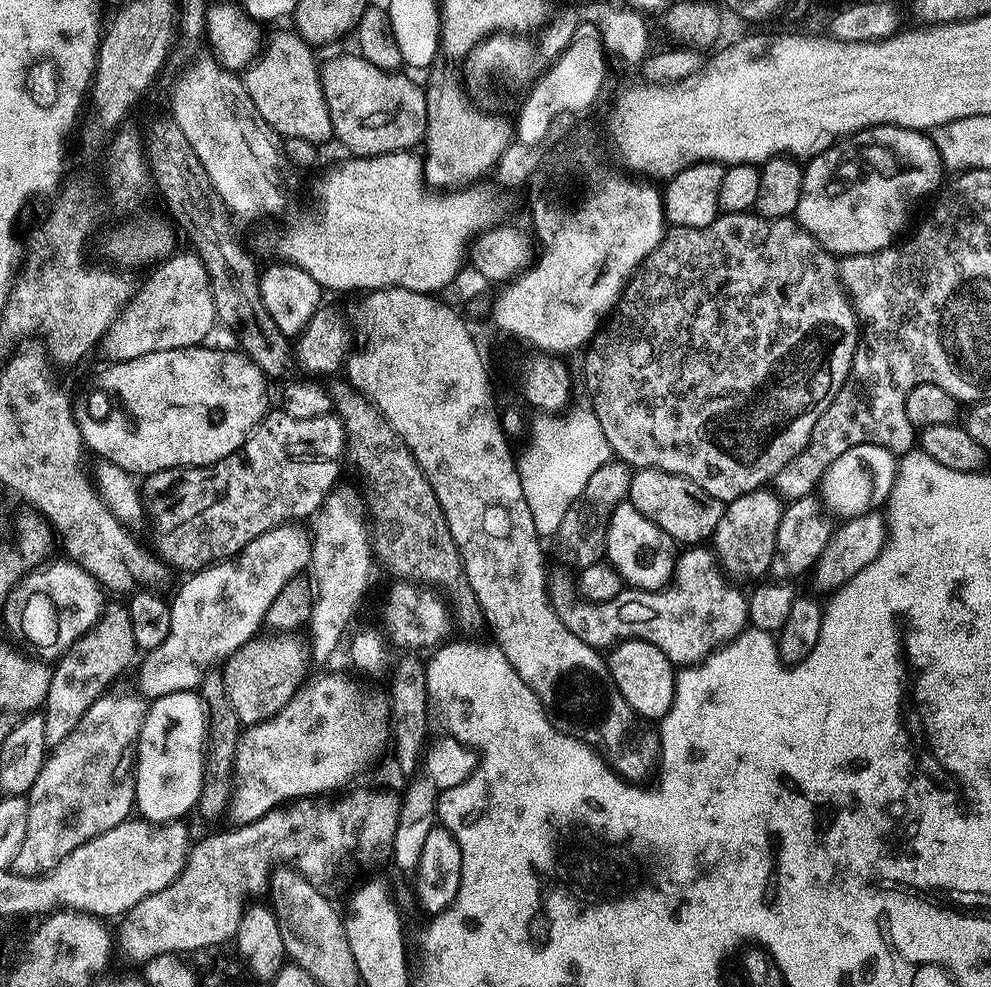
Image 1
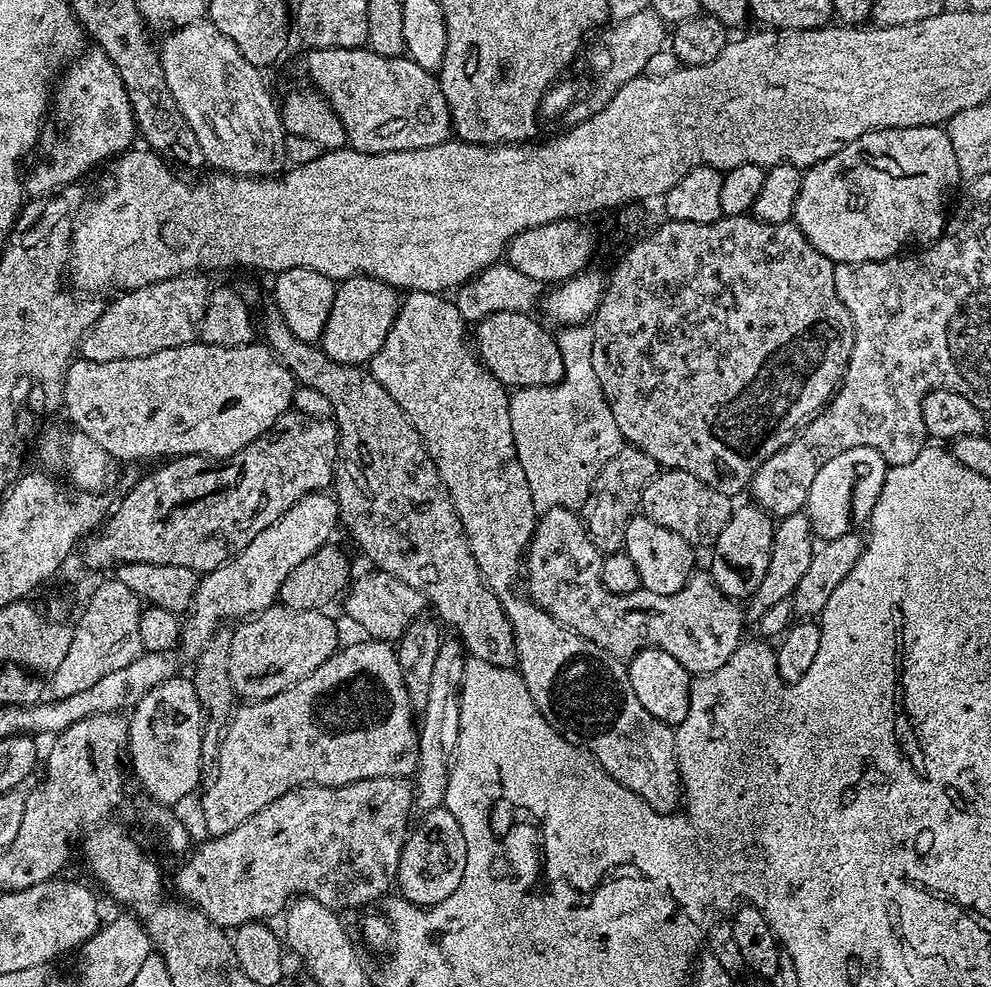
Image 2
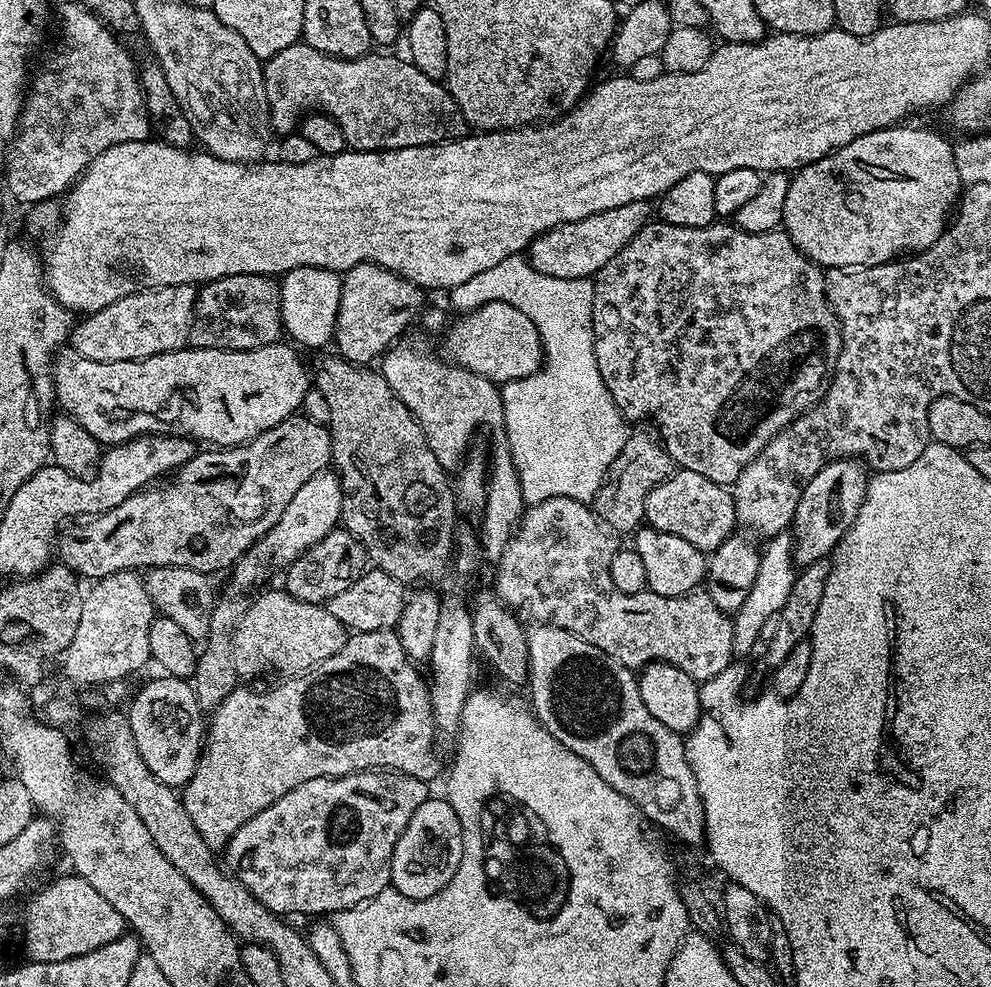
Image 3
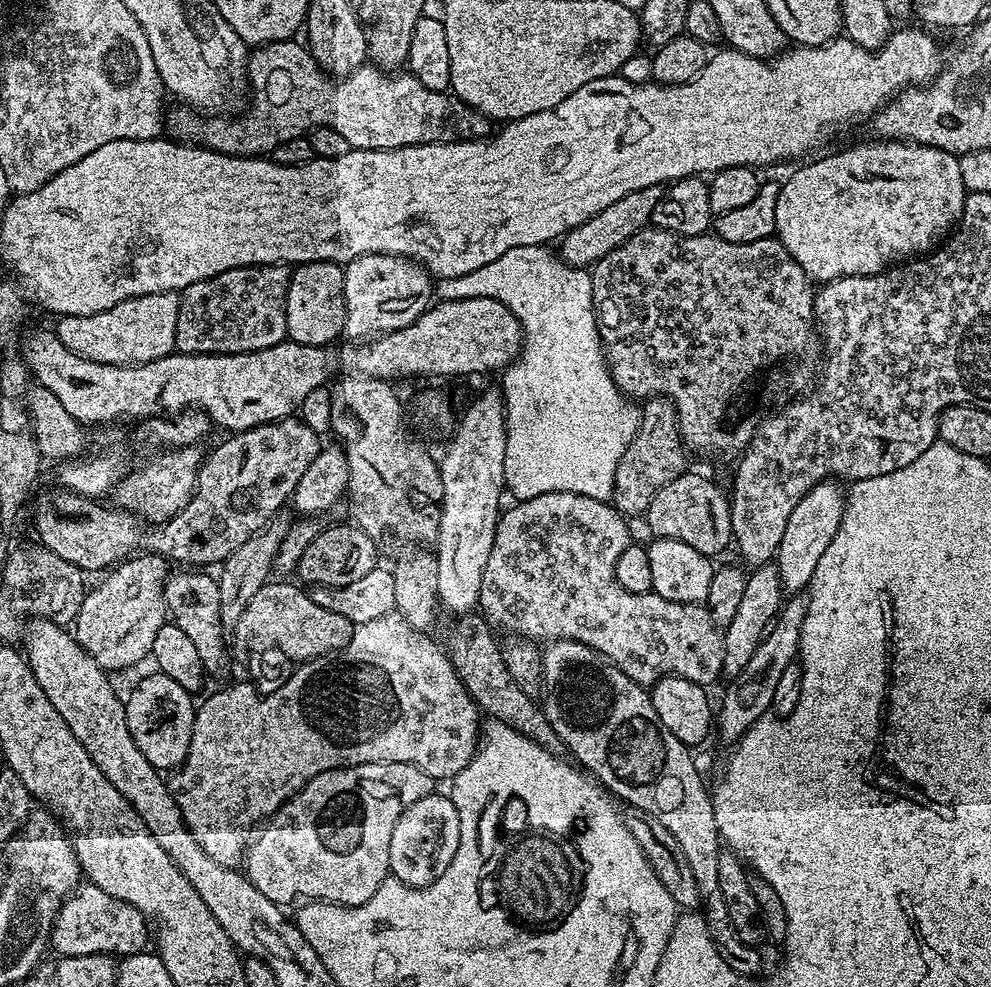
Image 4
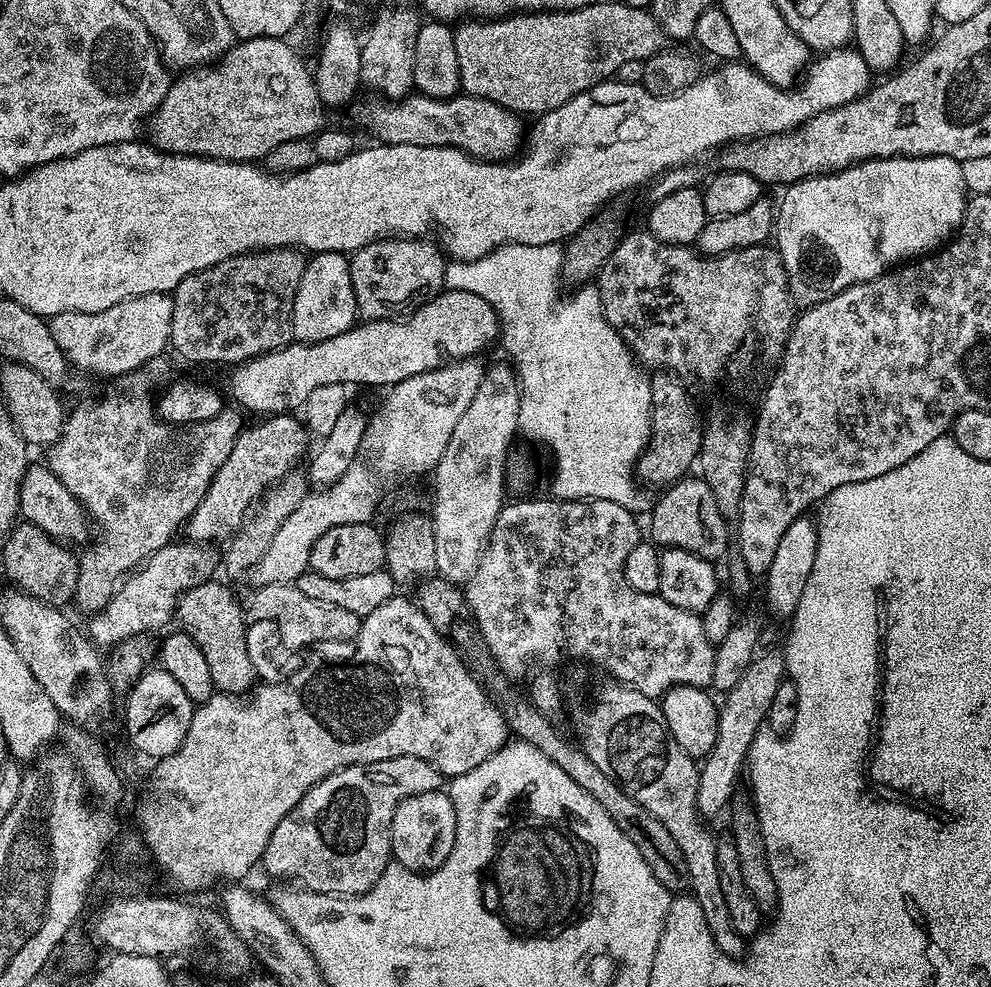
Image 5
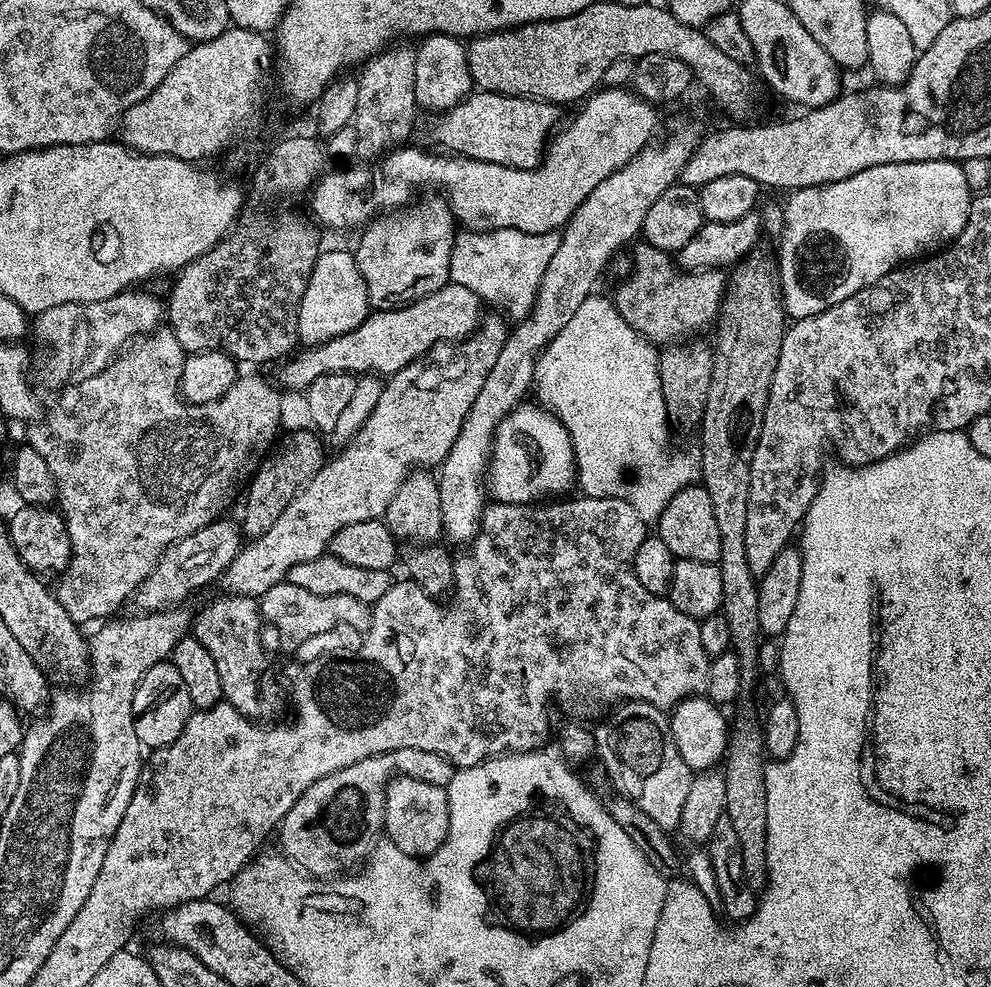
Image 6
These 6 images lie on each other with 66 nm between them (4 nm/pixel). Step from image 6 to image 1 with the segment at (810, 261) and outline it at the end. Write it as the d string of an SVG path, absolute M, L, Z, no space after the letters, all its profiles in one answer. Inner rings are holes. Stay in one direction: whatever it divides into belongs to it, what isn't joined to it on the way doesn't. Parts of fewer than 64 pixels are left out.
M883 124L874 129L874 136L876 168L871 168L864 161L868 152L856 138L837 142L826 151L819 152L807 161L804 168L804 193L802 198L798 198L794 219L827 252L840 258L893 247L912 207L923 196L931 197L946 176L931 135Z

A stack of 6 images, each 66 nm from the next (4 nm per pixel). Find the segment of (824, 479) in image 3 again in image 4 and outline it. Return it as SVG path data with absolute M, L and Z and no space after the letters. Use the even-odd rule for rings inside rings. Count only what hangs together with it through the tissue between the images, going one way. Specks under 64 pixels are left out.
M825 482L814 486L794 511L790 513L790 519L786 522L786 534L782 534L782 542L776 551L774 561L780 581L785 593L800 594L811 585L814 578L814 566L818 566L822 554L826 554L826 546L838 534L838 526L842 522L844 513L845 489L836 482Z

